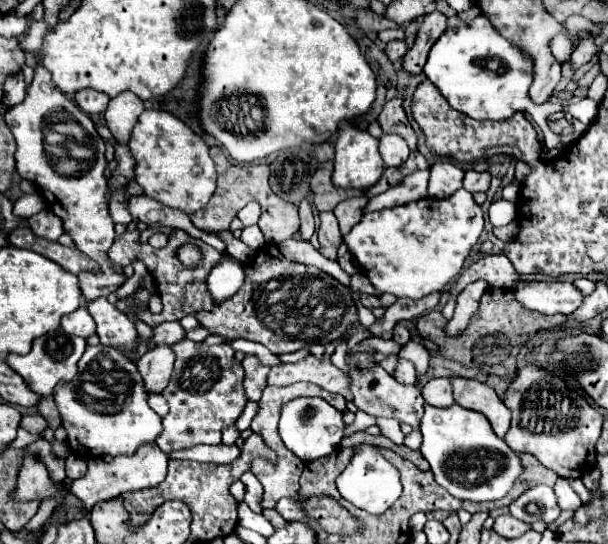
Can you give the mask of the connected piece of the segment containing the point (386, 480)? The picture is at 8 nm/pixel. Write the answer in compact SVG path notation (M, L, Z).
M360 445L360 449L354 453L348 467L340 473L340 477L336 481L336 487L338 487L338 491L344 499L348 499L352 505L356 505L356 507L360 507L360 509L364 509L372 515L384 513L388 507L394 505L394 501L402 493L400 471L392 463L388 463L374 449L374 445Z

